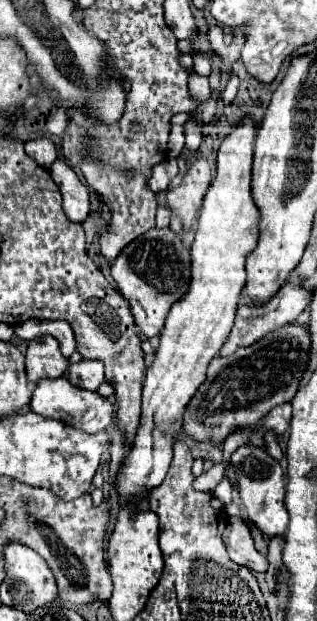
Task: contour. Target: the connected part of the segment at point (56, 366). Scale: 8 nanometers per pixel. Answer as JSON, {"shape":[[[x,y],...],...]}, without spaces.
{"shape":[[[42,335],[28,343],[26,373],[32,383],[44,377],[58,379],[68,371],[68,359],[60,353],[58,341],[52,335]]]}

